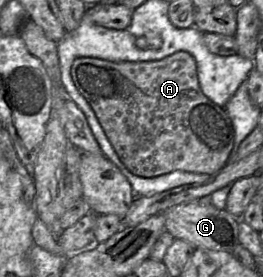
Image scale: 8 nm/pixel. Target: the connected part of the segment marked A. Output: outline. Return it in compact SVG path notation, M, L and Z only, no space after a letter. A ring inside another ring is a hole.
M179 51L158 61L143 62L79 57L72 63L71 77L93 109L117 155L134 175L149 178L175 170L212 175L230 161L235 141L233 122L224 107L202 92L195 59L188 52Z

